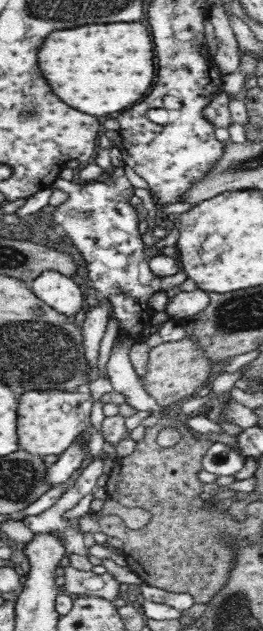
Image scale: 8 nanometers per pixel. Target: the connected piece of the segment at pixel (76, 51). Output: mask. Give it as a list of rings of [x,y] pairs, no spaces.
[[[141,22],[107,23],[107,25],[83,25],[67,31],[53,31],[47,35],[47,41],[39,49],[39,67],[47,85],[53,93],[63,99],[69,107],[75,107],[83,113],[94,115],[109,115],[143,101],[145,93],[151,89],[155,77],[155,63],[153,63],[152,35]]]

